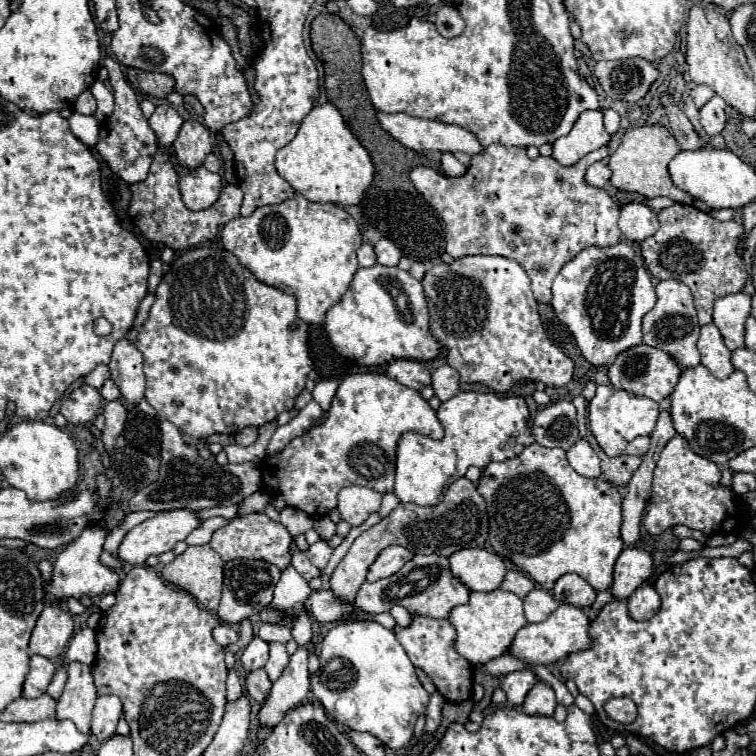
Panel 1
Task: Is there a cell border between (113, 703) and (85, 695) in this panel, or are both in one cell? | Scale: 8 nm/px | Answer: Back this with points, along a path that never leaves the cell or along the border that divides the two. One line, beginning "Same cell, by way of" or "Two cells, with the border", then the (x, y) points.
Two cells, with the border (90, 733), (93, 708), (95, 707), (95, 702), (97, 701), (98, 695)

